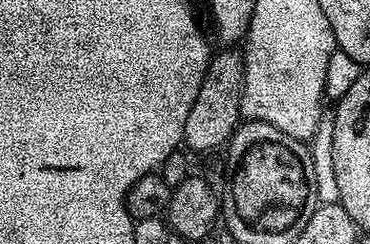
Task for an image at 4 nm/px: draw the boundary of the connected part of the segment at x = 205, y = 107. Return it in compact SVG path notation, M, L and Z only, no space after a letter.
M226 49L223 53L215 52L211 56L210 66L206 68L204 79L200 83L200 91L196 91L196 103L192 103L192 111L188 111L188 119L184 123L182 140L187 150L210 153L229 142L242 117L240 101L244 73L245 63L241 52L233 53Z

